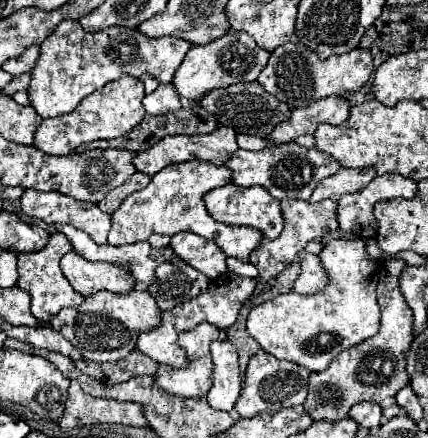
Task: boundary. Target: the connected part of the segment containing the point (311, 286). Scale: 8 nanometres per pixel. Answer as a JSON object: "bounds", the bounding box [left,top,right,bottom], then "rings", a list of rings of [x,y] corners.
{"bounds":[294,252,328,296],"rings":[[[302,252],[300,258],[302,258],[302,272],[294,284],[294,292],[306,296],[324,290],[328,278],[326,278],[326,270],[322,270],[322,262],[318,262],[318,256]]]}

